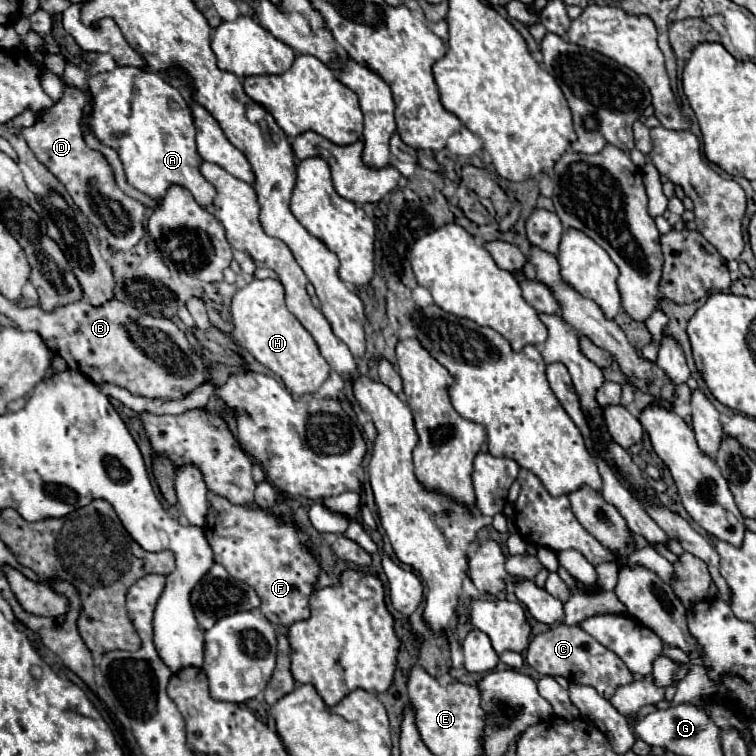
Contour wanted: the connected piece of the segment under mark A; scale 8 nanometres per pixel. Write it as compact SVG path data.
M128 66L88 76L86 84L94 100L90 130L102 144L118 152L130 186L150 198L164 198L166 190L178 184L190 190L200 206L214 202L214 186L200 174L202 160L196 154L190 106L174 86L156 72Z

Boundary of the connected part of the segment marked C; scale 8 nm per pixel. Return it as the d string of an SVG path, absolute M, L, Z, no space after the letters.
M562 622L550 626L546 632L536 634L532 638L526 650L526 662L544 676L564 676L572 684L588 684L596 688L596 692L606 700L612 698L618 686L630 684L634 680L626 664L612 650L606 650L580 626L568 626Z

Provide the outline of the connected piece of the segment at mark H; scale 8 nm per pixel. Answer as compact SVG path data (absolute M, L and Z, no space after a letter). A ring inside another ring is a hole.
M252 280L232 298L232 318L246 340L246 350L266 368L282 378L294 396L314 394L330 376L314 338L284 304L284 286L278 280Z

